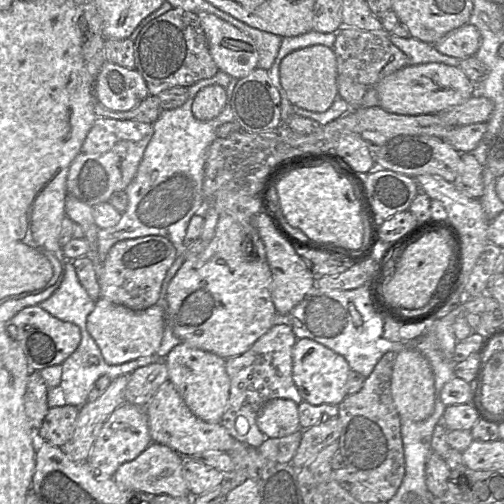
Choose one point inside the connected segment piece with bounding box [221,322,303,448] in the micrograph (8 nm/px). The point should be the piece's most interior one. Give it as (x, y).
(263, 373)

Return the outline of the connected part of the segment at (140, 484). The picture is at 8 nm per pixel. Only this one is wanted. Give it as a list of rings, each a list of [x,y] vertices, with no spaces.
[[[152,442],[137,458],[120,465],[113,478],[120,487],[128,491],[172,497],[189,496],[190,490],[183,476],[184,460],[185,458],[173,448]]]

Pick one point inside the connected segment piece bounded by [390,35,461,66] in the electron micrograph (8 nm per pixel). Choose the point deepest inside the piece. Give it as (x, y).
(419, 52)

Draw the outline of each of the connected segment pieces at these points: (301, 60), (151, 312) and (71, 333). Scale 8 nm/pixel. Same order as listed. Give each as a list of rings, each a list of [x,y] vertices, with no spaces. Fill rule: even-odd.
[[[313,45],[291,52],[280,65],[280,76],[289,101],[299,108],[322,113],[327,111],[339,96],[338,66],[334,48]]]
[[[100,297],[88,316],[87,329],[99,346],[105,361],[111,365],[155,356],[164,335],[165,309],[156,304],[145,310],[133,310]]]
[[[31,306],[15,315],[8,325],[9,335],[19,343],[31,371],[41,371],[53,365],[62,365],[81,342],[80,328],[51,315],[41,306]]]

